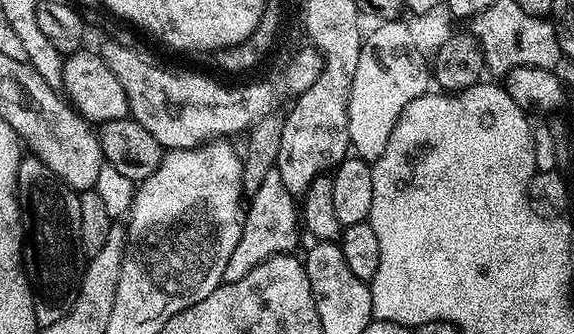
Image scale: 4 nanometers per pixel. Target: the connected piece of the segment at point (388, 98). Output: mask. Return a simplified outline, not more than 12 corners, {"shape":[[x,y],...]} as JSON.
{"shape":[[409,22],[361,44],[351,148],[375,162],[432,71]]}

